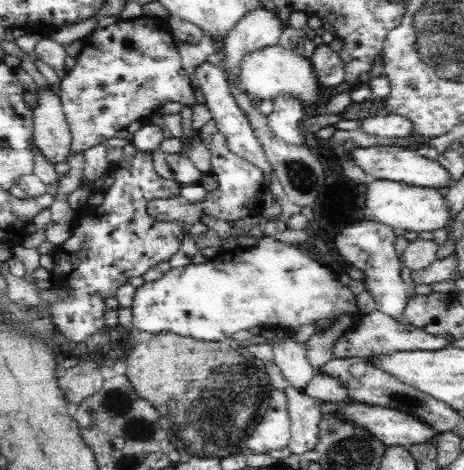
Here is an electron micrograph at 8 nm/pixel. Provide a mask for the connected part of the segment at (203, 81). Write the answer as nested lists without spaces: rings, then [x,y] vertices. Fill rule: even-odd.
[[[206,59],[194,70],[194,80],[206,99],[206,105],[210,109],[210,113],[212,113],[212,119],[216,121],[216,127],[222,132],[222,135],[226,136],[226,141],[228,141],[227,146],[230,148],[230,151],[240,156],[240,158],[245,159],[248,163],[261,168],[266,178],[270,178],[270,174],[273,174],[272,166],[266,157],[262,144],[255,136],[246,112],[243,112],[238,107],[237,101],[231,94],[224,71],[218,65],[214,65]]]

